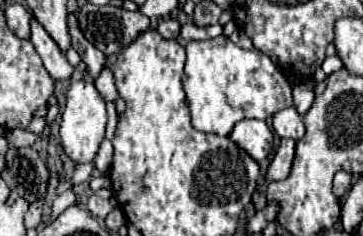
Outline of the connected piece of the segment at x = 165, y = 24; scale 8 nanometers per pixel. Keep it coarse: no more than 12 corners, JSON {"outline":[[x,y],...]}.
{"outline":[[163,20],[157,30],[163,38],[179,36],[179,22]]}

